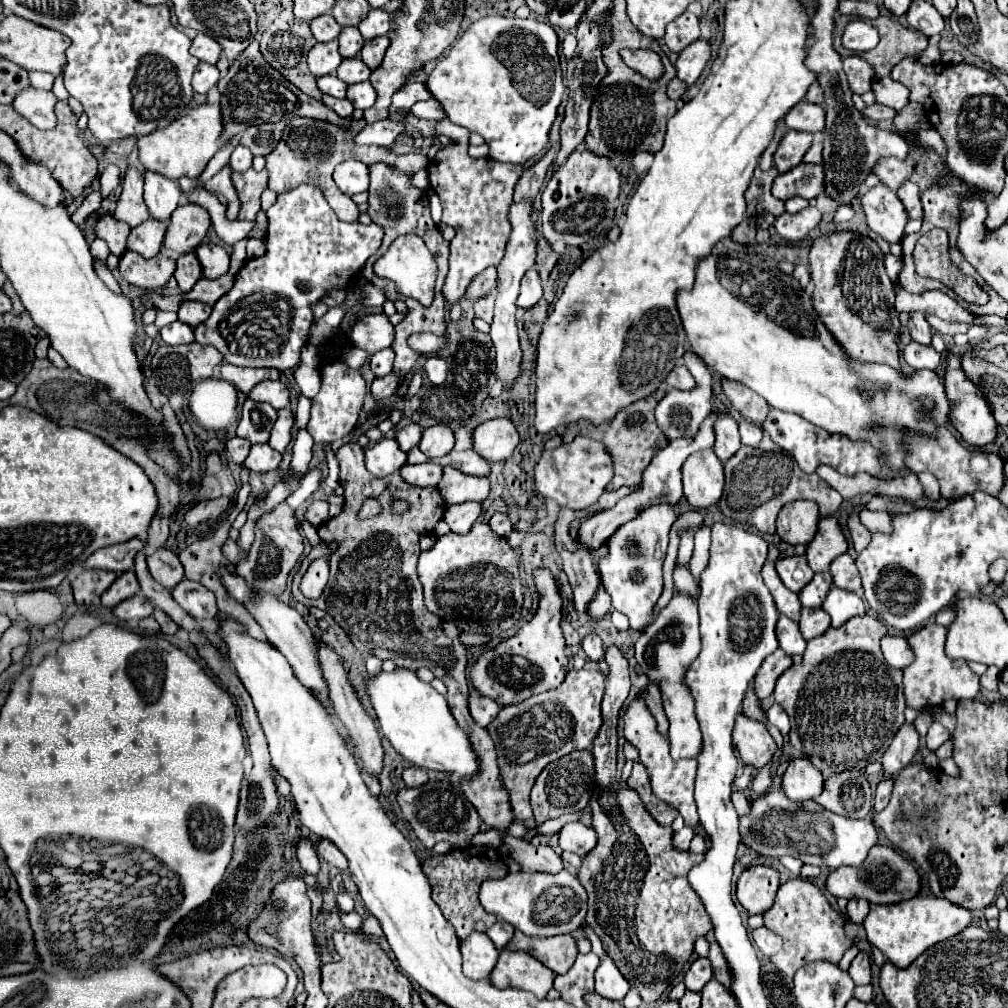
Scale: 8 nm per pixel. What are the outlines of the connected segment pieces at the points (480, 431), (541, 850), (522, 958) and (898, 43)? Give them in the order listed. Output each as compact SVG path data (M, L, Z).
M490 419L474 429L474 451L496 463L512 457L520 437L510 419Z
M504 835L502 843L510 847L510 857L520 863L520 871L542 871L558 873L562 869L562 859L552 851L549 845L530 845L524 839Z
M502 951L494 971L490 973L492 983L498 989L516 987L534 993L538 999L548 995L554 977L556 975L546 965L540 965L540 961L524 951Z
M876 17L872 25L880 31L880 43L864 55L876 73L890 73L902 59L918 59L928 47L928 37L916 29L904 27L894 17Z

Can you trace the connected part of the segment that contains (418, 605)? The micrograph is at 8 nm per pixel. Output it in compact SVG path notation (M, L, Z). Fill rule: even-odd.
M346 443L336 451L336 457L340 461L340 483L344 485L344 511L338 517L328 519L324 525L318 527L318 535L322 539L320 545L312 547L312 551L302 559L300 569L294 575L294 583L292 583L292 595L296 601L308 605L308 607L318 607L326 613L330 613L334 617L334 621L348 633L352 645L360 651L360 653L372 653L380 659L392 659L398 667L406 667L406 669L420 669L420 667L428 667L434 677L442 679L442 683L448 687L448 705L452 709L452 715L456 717L456 723L460 725L460 729L464 729L468 733L468 739L472 741L472 747L476 749L476 757L480 761L480 773L476 773L476 777L462 777L460 781L460 789L464 791L466 799L476 807L480 819L498 831L506 831L510 827L510 823L514 821L512 817L512 809L508 803L508 791L504 789L504 783L500 781L500 769L496 763L496 751L494 751L494 743L488 735L486 729L478 727L470 713L468 713L468 681L466 681L466 647L458 641L458 627L452 623L442 623L440 617L432 615L426 607L424 607L424 597L422 597L422 583L418 581L416 575L416 561L420 555L420 547L418 547L418 537L424 533L432 533L434 525L442 519L444 515L444 501L438 493L436 487L414 487L408 485L400 479L398 473L392 473L388 477L372 477L372 473L368 473L368 469L364 467L364 449L358 443ZM366 499L376 499L382 505L380 515L370 517L370 519L360 519L358 511L362 507L362 503ZM392 499L408 499L412 501L412 509L406 515L394 515L390 509L390 501ZM328 541L338 541L340 547L336 553L330 553L330 581L324 589L324 593L318 599L306 599L300 593L300 579L306 573L306 567L314 561L314 557L322 557L328 555Z

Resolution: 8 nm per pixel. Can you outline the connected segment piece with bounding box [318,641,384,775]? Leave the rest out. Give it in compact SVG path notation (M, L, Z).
M318 641L320 649L318 649L318 657L320 657L320 663L322 663L322 671L324 671L324 677L328 681L328 689L330 689L330 697L332 697L332 703L334 703L334 711L338 715L338 719L348 727L350 735L352 735L352 741L354 741L354 753L356 757L360 757L360 761L364 763L364 767L372 773L372 775L380 775L382 771L382 759L384 759L384 751L382 751L382 743L380 743L380 735L376 731L376 725L374 721L368 717L368 713L364 711L364 707L360 705L360 699L354 691L354 687L350 685L348 677L346 677L346 671L344 671L344 665L340 661L340 657L334 653L334 649L322 641Z

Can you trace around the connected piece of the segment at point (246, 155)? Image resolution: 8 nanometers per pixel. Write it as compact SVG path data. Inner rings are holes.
M238 145L238 147L232 151L230 167L232 167L232 171L246 171L246 169L250 169L250 167L252 167L252 153L250 153L250 149Z

